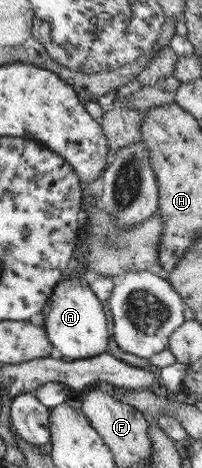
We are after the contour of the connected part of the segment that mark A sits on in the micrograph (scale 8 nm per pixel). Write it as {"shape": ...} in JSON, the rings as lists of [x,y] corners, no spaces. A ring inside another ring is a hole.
{"shape":[[[66,276],[61,279],[52,294],[48,296],[44,330],[48,341],[55,353],[65,360],[92,358],[106,353],[108,330],[106,330],[106,316],[102,304],[90,290],[88,282],[83,278]]]}

